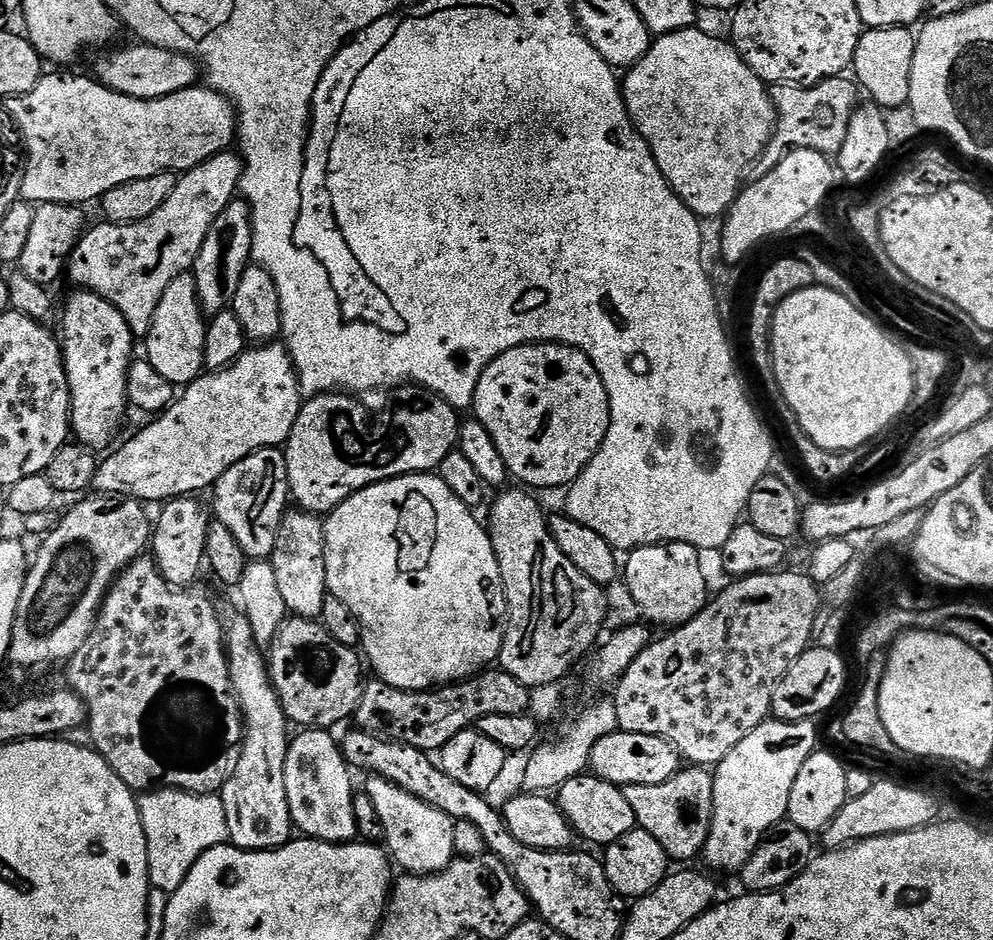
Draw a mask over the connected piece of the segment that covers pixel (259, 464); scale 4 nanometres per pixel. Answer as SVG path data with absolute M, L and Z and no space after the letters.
M263 448L230 466L214 486L215 519L222 522L238 538L249 561L268 560L278 538L278 526L290 504L286 458L280 448Z

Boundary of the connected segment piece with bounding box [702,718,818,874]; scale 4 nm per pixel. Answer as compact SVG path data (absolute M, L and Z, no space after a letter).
M769 718L760 724L722 762L715 765L714 775L714 812L710 834L702 853L702 860L713 873L739 873L750 854L762 842L762 838L772 827L785 819L790 806L790 789L802 762L817 751L815 719L778 720Z

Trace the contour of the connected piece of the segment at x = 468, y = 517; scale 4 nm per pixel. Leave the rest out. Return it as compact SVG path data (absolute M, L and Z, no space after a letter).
M417 474L414 476L396 476L393 480L383 480L374 486L366 486L362 491L356 492L350 498L346 498L336 507L333 512L327 513L324 520L324 545L326 546L326 582L328 583L328 591L331 595L339 598L342 603L346 605L356 621L360 624L360 634L362 637L362 652L368 660L372 663L372 668L377 677L387 682L390 686L401 688L404 692L423 692L433 688L439 688L446 684L455 684L461 680L469 679L487 669L489 666L495 665L500 659L500 647L504 644L504 634L506 625L508 623L508 603L504 597L504 583L500 577L498 570L498 558L494 554L494 546L492 540L488 536L488 529L483 523L476 521L477 513L473 509L466 507L462 502L458 502L458 498L454 498L453 492L450 491L450 486L446 486L446 482L442 482L439 474Z

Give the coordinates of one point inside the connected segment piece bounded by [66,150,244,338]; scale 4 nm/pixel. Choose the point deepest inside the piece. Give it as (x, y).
(130, 265)

